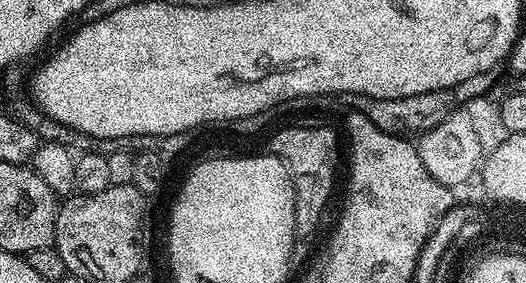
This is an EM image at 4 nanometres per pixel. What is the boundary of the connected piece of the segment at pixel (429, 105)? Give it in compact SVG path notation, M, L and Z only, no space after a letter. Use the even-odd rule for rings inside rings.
M491 69L479 76L471 76L471 80L463 80L458 86L453 86L449 90L432 90L426 94L406 98L369 98L366 94L355 94L351 98L352 109L356 113L365 114L367 120L371 120L388 134L420 136L435 128L443 120L447 120L447 116L458 108L464 107L461 106L464 102L483 97L496 84L497 73L496 69Z

